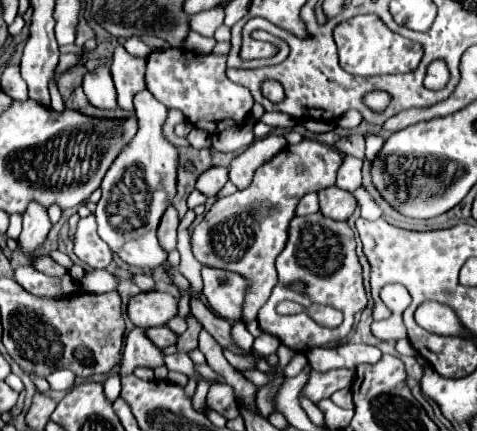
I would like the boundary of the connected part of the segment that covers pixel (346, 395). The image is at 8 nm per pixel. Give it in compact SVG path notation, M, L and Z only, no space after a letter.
M344 388L335 392L335 394L331 396L331 400L341 408L354 409L351 388Z

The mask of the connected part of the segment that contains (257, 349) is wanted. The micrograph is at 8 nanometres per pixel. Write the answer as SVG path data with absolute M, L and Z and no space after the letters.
M261 334L261 336L257 336L255 338L255 342L253 342L253 352L255 354L275 354L275 350L279 348L279 340L275 338L275 336L271 336L271 334Z

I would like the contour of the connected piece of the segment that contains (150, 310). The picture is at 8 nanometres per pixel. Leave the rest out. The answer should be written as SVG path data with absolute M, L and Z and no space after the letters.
M139 292L127 304L127 316L139 328L163 326L175 314L177 298L165 292Z

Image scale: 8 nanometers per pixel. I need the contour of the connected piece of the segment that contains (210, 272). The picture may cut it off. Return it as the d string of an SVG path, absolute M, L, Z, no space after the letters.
M203 268L201 276L205 284L203 294L207 296L211 310L225 320L239 320L249 282L235 272L225 272L217 268Z

